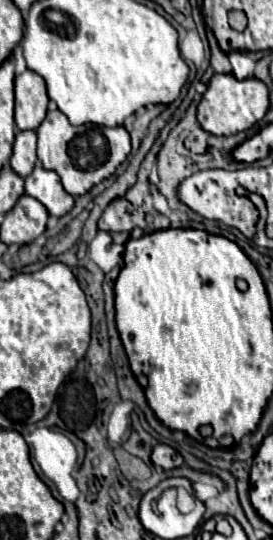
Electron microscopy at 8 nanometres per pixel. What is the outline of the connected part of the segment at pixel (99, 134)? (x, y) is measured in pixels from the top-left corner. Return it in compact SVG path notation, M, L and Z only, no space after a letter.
M51 109L37 129L37 159L43 169L55 171L61 177L65 191L73 197L85 195L91 191L93 185L109 179L117 167L127 159L131 153L131 139L125 127L105 129L99 125L83 125L73 127L69 119L59 111Z

